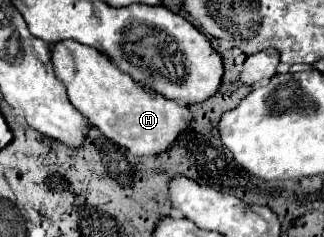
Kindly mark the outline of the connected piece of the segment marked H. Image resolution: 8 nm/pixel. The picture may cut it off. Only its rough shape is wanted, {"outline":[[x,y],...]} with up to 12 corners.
{"outline":[[51,47],[71,105],[137,157],[165,153],[189,107],[93,47]]}

